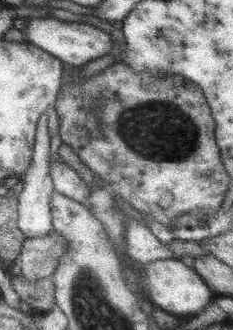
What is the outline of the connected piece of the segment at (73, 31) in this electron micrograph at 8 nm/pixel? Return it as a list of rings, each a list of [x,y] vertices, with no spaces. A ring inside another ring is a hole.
[[[45,16],[45,18],[26,17],[25,42],[39,47],[50,53],[53,57],[72,66],[83,66],[89,60],[94,60],[102,55],[109,55],[111,42],[109,34],[93,25],[87,23],[65,22],[57,18]]]

